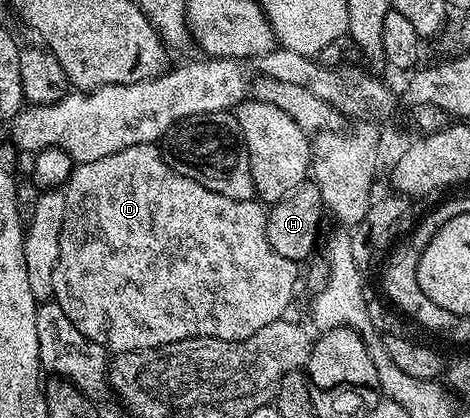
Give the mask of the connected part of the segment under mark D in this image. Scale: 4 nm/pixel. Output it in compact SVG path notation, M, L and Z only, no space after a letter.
M139 144L126 150L118 150L118 154L110 154L110 158L98 158L98 162L76 164L68 176L66 185L66 218L60 235L60 253L58 266L54 270L54 290L52 300L62 306L62 314L74 322L74 326L88 340L98 342L109 353L141 352L147 348L161 348L174 342L193 340L199 336L209 336L219 340L245 340L262 326L270 326L270 322L281 319L296 292L297 261L282 258L274 246L270 246L270 238L266 238L266 222L268 213L263 203L251 200L235 200L226 198L226 194L214 194L214 190L206 190L198 181L188 176L179 176L164 161L161 149L156 144Z

